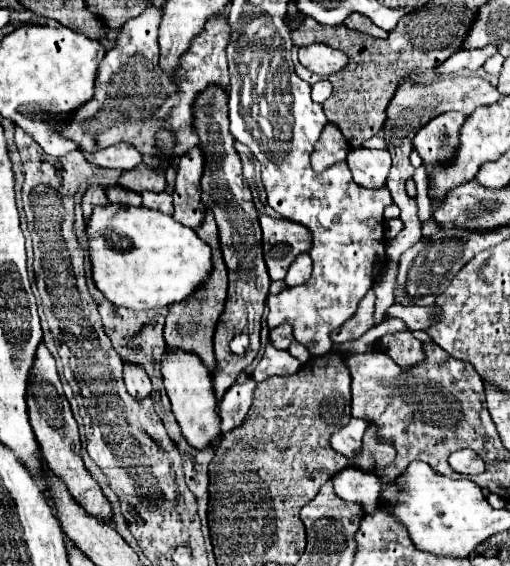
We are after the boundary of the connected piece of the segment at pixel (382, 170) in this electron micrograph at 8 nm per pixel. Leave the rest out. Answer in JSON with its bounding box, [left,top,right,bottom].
[347,147,391,189]

